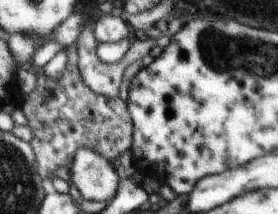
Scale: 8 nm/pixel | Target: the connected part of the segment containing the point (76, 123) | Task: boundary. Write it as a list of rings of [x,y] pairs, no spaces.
[[[73,43],[69,48],[69,64],[64,77],[60,81],[52,81],[44,69],[40,70],[38,89],[29,96],[21,96],[20,104],[25,114],[28,116],[29,125],[34,132],[32,144],[37,153],[39,170],[45,178],[53,179],[56,171],[62,166],[68,166],[70,157],[76,157],[80,148],[94,148],[101,154],[104,154],[112,161],[118,159],[122,153],[132,151],[135,136],[135,121],[131,112],[129,102],[124,101],[122,97],[106,97],[96,93],[86,82],[82,75],[80,67],[79,43]]]

